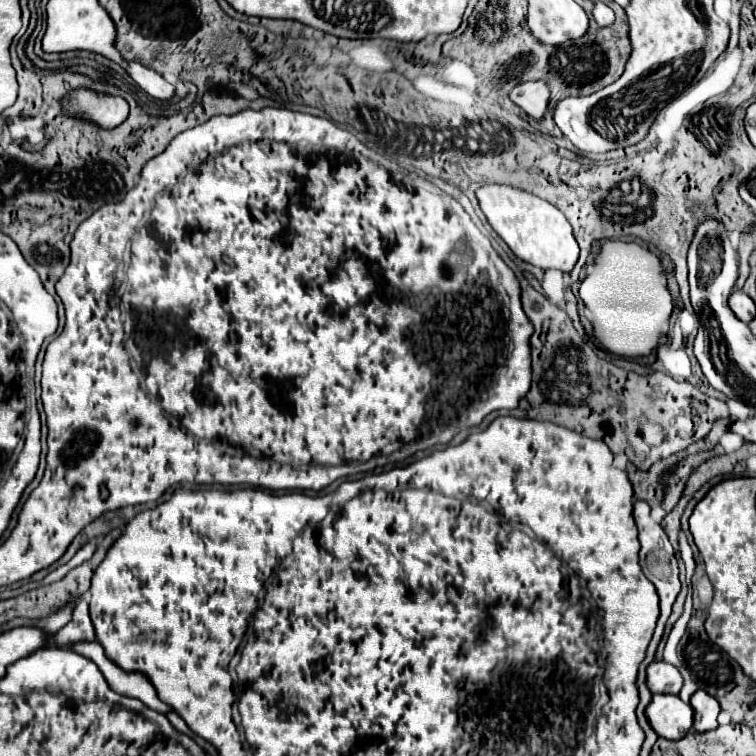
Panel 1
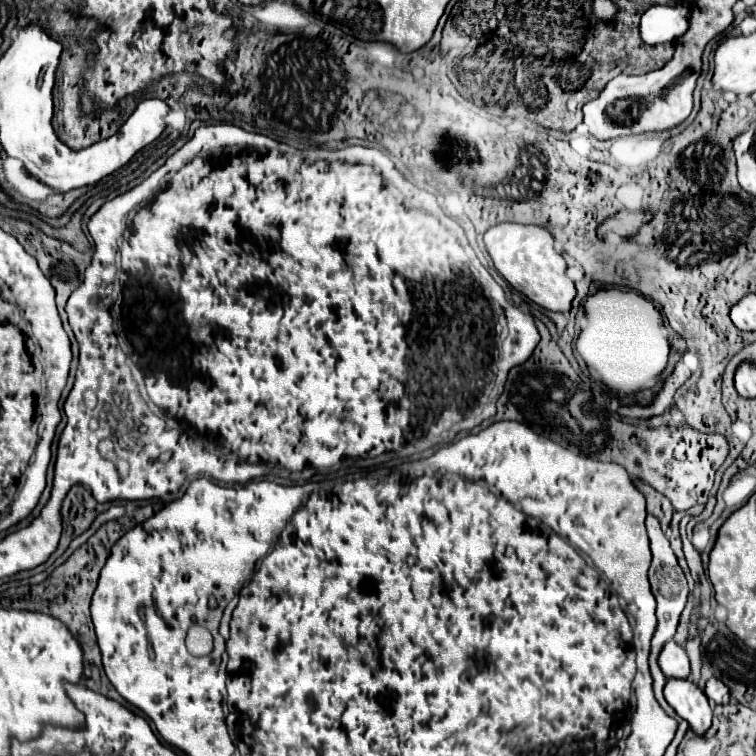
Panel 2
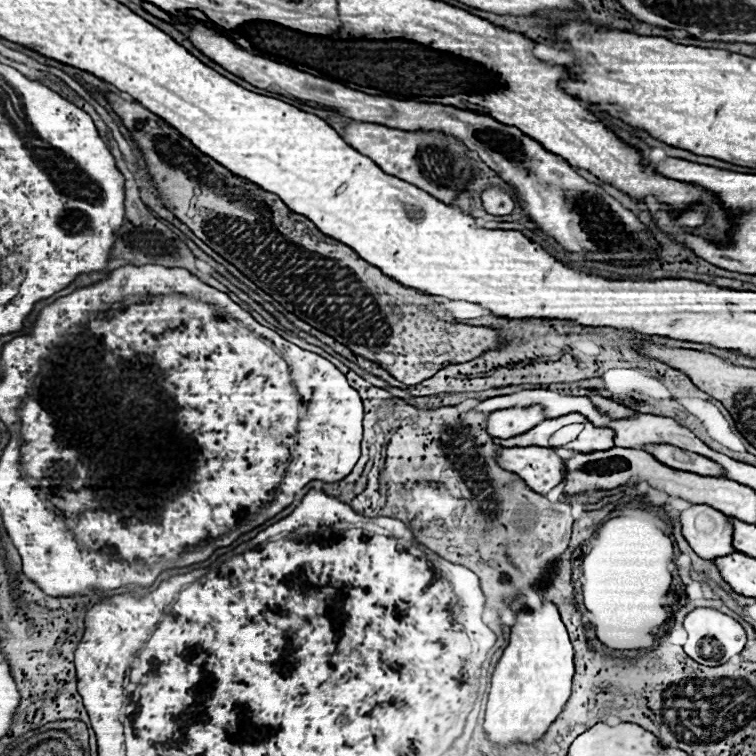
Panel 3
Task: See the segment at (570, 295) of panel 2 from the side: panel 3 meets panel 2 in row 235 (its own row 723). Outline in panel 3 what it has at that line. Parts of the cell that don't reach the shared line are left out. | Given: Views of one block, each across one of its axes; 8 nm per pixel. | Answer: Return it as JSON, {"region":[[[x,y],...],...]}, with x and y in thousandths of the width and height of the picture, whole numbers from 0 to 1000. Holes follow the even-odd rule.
{"region":[[[717,794],[712,807],[683,812],[675,828],[672,854],[667,857],[648,899],[646,937],[640,966],[656,984],[706,981],[735,952],[754,921],[759,894],[759,860],[741,820],[738,804],[728,794]]]}

